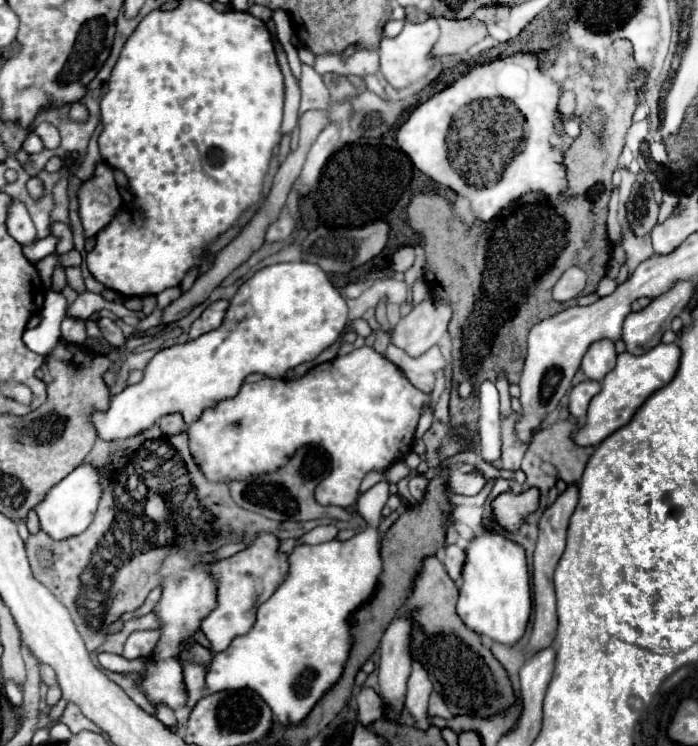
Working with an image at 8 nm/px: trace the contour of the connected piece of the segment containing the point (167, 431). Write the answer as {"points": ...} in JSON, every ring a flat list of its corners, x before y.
{"points":[[169,414,169,416,163,416,159,420,159,428,163,430,165,436,175,436,175,434,181,434,187,430,187,424,183,422,181,414]]}

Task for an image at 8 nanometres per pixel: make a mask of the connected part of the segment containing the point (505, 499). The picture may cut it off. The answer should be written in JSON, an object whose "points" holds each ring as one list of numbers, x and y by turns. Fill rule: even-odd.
{"points":[[529,488,521,494,505,492,493,500,493,514,505,530,517,532,523,526,525,518,539,508,539,496,541,494,537,488]]}

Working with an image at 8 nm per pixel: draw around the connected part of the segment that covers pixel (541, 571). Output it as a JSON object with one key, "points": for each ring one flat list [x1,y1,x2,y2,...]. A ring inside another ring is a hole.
{"points":[[571,484,563,494,559,494,559,498,555,500,555,504,551,504,539,522,539,538,537,538,537,546,535,546,535,554,533,554,533,602,535,602,535,620,533,620,533,628,531,628,531,636,527,642,527,654,539,652,543,648,549,648,553,644,553,636,557,630,557,612,555,612,555,588,553,588,553,572,557,568,557,562,565,550,565,534,567,534,567,526,569,526,569,518,573,514,573,508,577,506,577,496,579,490,575,484]]}

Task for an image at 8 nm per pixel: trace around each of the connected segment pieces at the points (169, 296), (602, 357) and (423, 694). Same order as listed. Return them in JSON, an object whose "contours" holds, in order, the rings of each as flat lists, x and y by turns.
{"contours":[[[173,286,171,290,167,288,167,290,163,290,159,296,157,296,157,302,159,302,159,308,165,308,165,306,169,306,175,298,179,298,179,294,181,294,181,288,179,286]],[[599,340,583,356,581,370,589,380,601,382,615,368,615,358,617,358,615,344,611,340]],[[413,662,413,672,407,682,407,698,405,698,405,708,415,720,415,728,427,730,429,728,429,714,427,714,427,704,429,704,429,694,433,686,431,680,425,672,425,668,419,662]]]}

